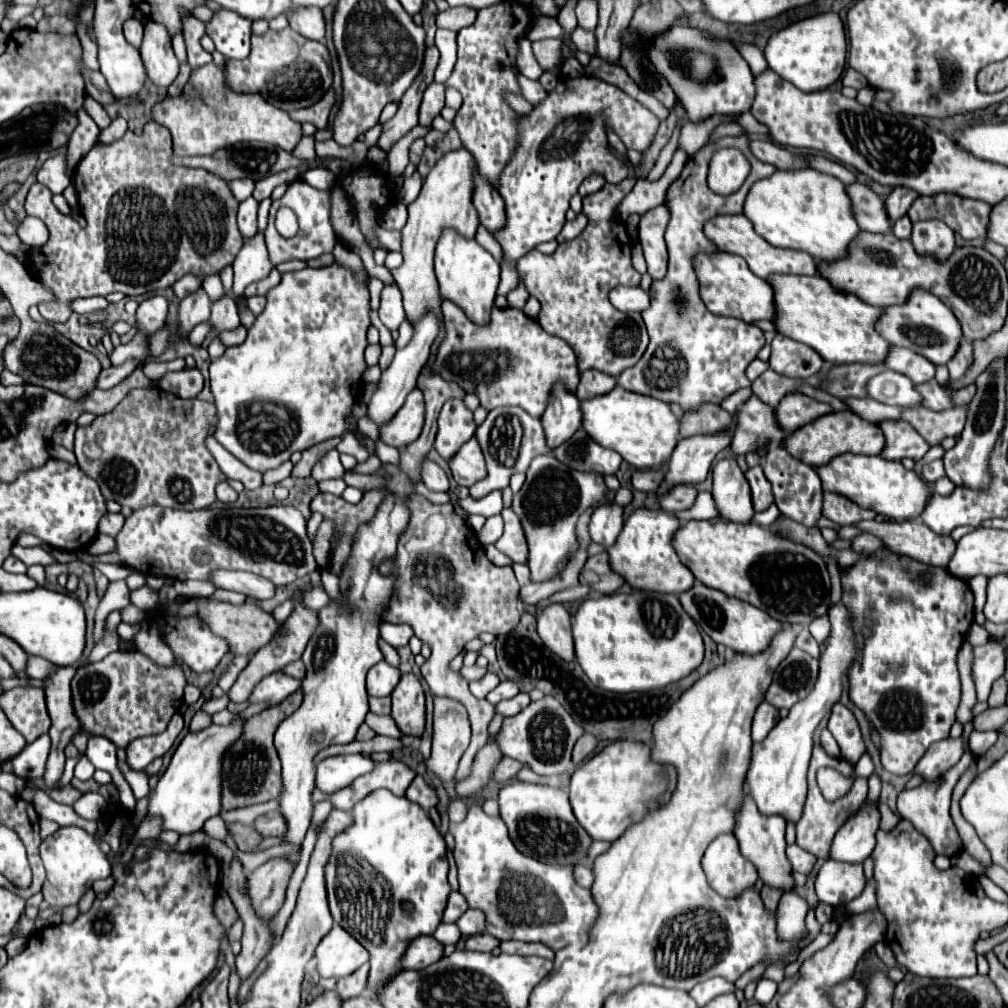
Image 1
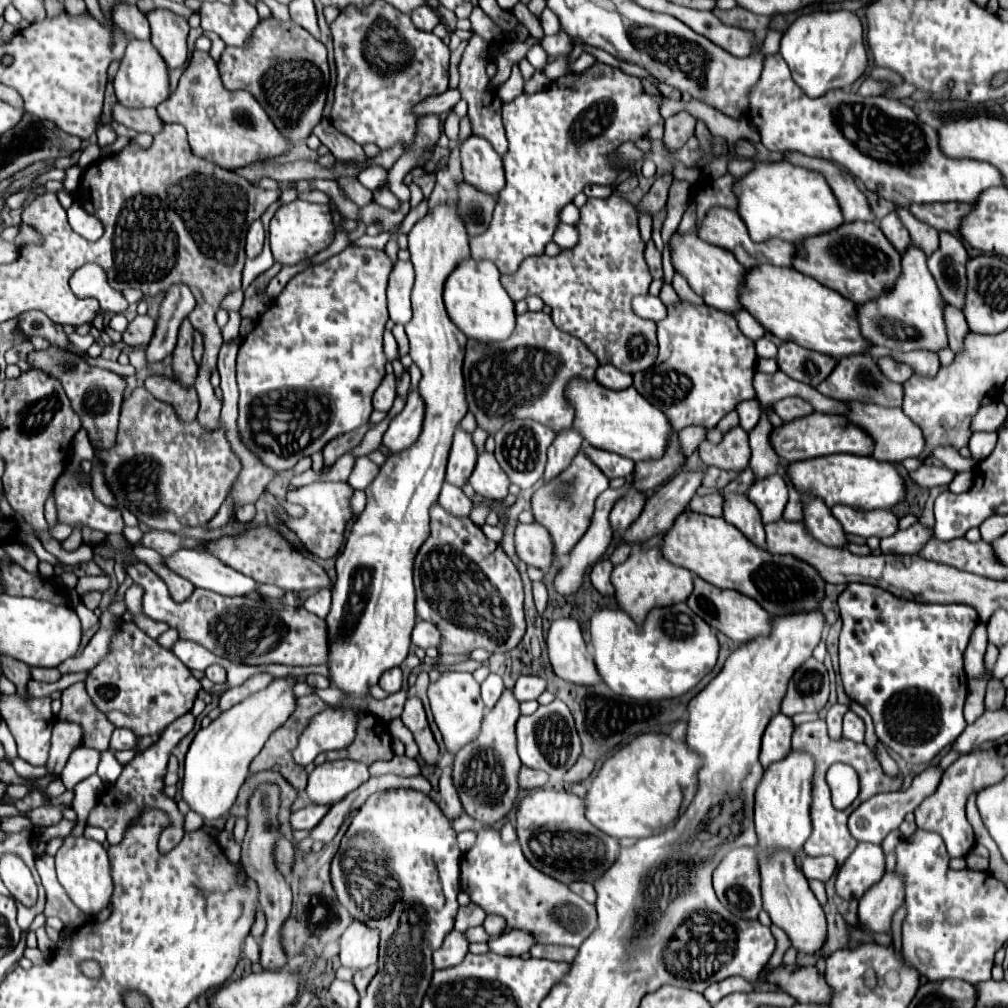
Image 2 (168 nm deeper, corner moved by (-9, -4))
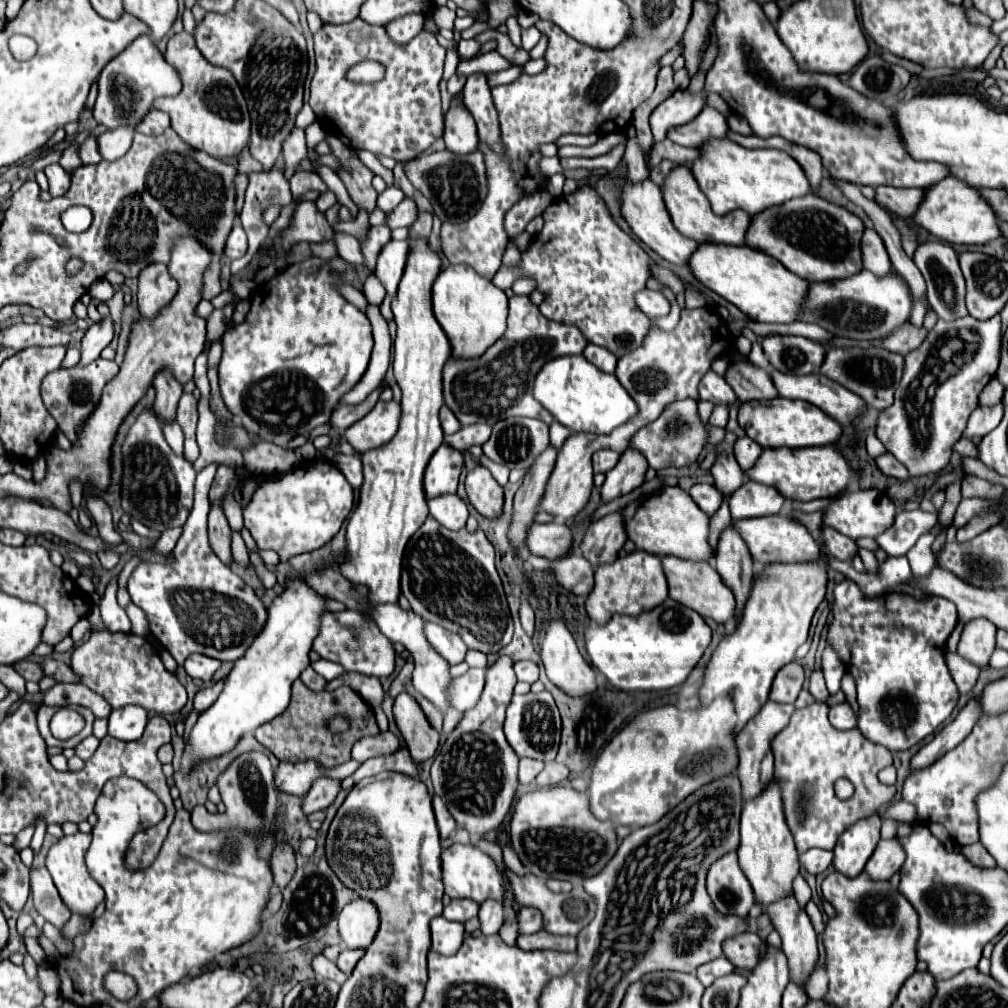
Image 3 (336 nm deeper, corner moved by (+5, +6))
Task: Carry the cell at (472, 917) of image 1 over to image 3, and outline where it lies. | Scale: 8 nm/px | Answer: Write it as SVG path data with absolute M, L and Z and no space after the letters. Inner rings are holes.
M483 901L479 907L483 935L495 935L503 925L503 905L499 901Z

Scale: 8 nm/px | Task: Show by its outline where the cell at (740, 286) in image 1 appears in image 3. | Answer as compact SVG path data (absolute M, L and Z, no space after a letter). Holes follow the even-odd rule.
M643 181L639 185L625 185L625 191L623 191L623 217L627 219L627 223L633 227L635 235L647 245L651 247L659 257L663 257L665 261L673 263L673 265L679 265L679 267L689 267L689 257L699 249L699 241L695 239L689 239L685 235L681 235L673 221L671 221L671 215L663 203L663 193L661 189L651 181Z

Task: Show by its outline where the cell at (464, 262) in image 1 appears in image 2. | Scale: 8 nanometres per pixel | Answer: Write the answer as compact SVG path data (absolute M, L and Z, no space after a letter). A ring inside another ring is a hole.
M473 259L461 261L457 265L457 269L449 275L449 279L445 283L445 293L443 293L445 307L447 307L447 313L449 313L451 321L465 333L467 339L479 339L481 343L497 343L497 341L507 339L513 333L513 329L515 329L515 303L511 301L511 297L503 289L499 277L501 277L501 273L495 267L495 263L473 261Z

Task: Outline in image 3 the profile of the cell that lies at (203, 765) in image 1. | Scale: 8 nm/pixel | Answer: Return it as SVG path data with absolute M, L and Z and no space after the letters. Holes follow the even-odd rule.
M289 575L289 585L271 605L265 629L253 641L249 653L235 661L219 699L205 709L189 731L181 755L179 771L187 777L201 763L229 753L245 733L253 733L263 723L283 713L291 699L291 685L309 665L311 643L317 637L317 617L323 613L321 595L307 589L305 581Z

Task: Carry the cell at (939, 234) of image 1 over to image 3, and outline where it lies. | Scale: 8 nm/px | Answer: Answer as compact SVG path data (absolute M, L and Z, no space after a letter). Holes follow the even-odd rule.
M925 241L917 247L913 261L925 277L927 295L929 295L931 305L935 307L935 313L945 321L965 317L967 315L967 309L965 309L965 279L963 279L963 273L959 269L957 253L953 251L953 247L947 245L947 243L943 245L943 241Z

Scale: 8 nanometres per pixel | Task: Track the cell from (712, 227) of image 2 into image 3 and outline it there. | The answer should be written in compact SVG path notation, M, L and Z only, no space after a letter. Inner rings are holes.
M683 165L673 169L669 173L669 177L665 179L663 199L665 199L665 205L669 209L673 225L685 237L693 237L697 241L717 243L717 245L745 245L745 235L747 235L749 225L751 225L749 213L741 213L737 209L737 213L729 213L729 217L717 217L711 209L709 199L701 193L697 181L693 179L693 175Z

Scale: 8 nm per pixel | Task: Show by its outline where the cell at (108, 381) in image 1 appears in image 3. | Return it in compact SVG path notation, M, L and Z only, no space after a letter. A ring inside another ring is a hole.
M149 265L139 277L139 313L143 319L155 319L157 313L177 295L179 283L171 277L165 265Z

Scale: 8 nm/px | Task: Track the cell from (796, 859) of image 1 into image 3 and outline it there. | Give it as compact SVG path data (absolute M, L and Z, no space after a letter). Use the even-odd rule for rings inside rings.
M809 849L805 853L799 853L801 867L811 875L823 873L831 865L831 861L833 861L833 853L825 849Z

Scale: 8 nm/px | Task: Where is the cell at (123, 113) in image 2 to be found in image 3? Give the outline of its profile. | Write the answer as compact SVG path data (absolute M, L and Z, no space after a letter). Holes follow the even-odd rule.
M151 109L137 125L135 131L143 133L143 135L161 135L165 129L169 127L169 115L157 109Z

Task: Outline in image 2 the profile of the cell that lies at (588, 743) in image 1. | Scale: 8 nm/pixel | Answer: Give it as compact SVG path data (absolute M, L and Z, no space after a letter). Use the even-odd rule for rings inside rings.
M579 757L577 763L565 773L563 781L565 781L565 783L579 783L579 781L585 781L585 779L591 775L593 767L595 767L593 761L589 761L589 759L585 759L585 757Z

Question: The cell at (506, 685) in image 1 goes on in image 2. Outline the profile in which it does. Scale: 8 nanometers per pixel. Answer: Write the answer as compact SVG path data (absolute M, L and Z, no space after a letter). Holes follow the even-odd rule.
M525 675L525 677L519 677L519 681L513 687L513 693L519 701L531 701L531 699L537 699L545 691L545 687L547 687L545 679L537 675Z

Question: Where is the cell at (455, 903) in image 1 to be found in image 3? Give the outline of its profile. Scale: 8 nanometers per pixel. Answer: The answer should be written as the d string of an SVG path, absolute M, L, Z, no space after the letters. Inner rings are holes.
M453 899L445 909L443 909L443 917L451 919L451 921L467 921L471 917L475 917L479 911L479 905L475 901L469 899Z

